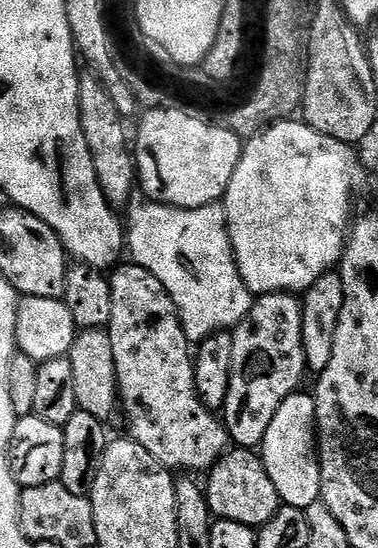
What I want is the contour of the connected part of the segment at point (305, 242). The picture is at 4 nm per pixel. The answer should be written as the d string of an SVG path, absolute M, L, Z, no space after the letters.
M299 119L277 121L244 144L243 154L237 163L237 171L233 171L233 179L227 188L227 196L223 198L221 204L223 210L227 213L227 230L229 231L231 246L235 252L235 262L239 268L241 279L245 279L245 287L249 287L251 294L302 294L311 289L313 283L317 283L317 279L321 279L326 273L332 272L343 260L343 245L347 242L347 234L353 220L351 196L355 193L355 180L359 177L359 157L355 152L356 150L352 146L341 143L337 139L329 139L329 135L321 135L321 131L313 131L313 127L309 127Z

